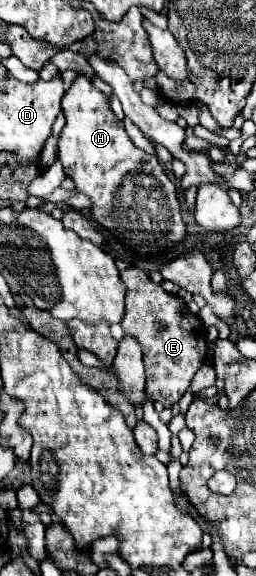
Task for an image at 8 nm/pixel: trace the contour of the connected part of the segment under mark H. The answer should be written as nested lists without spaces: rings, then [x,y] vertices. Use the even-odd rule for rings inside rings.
[[[79,74],[71,88],[65,92],[61,100],[61,108],[65,114],[65,126],[59,134],[59,162],[63,164],[63,170],[69,178],[75,180],[77,192],[83,192],[91,198],[91,216],[95,222],[99,222],[105,230],[109,230],[117,240],[123,240],[131,248],[131,252],[139,256],[147,254],[161,254],[165,248],[181,242],[185,238],[185,222],[181,218],[181,208],[177,200],[175,184],[165,176],[159,160],[137,148],[131,138],[127,136],[123,122],[113,114],[109,106],[109,98],[97,90],[87,76]],[[143,222],[147,226],[149,238],[143,240]]]

